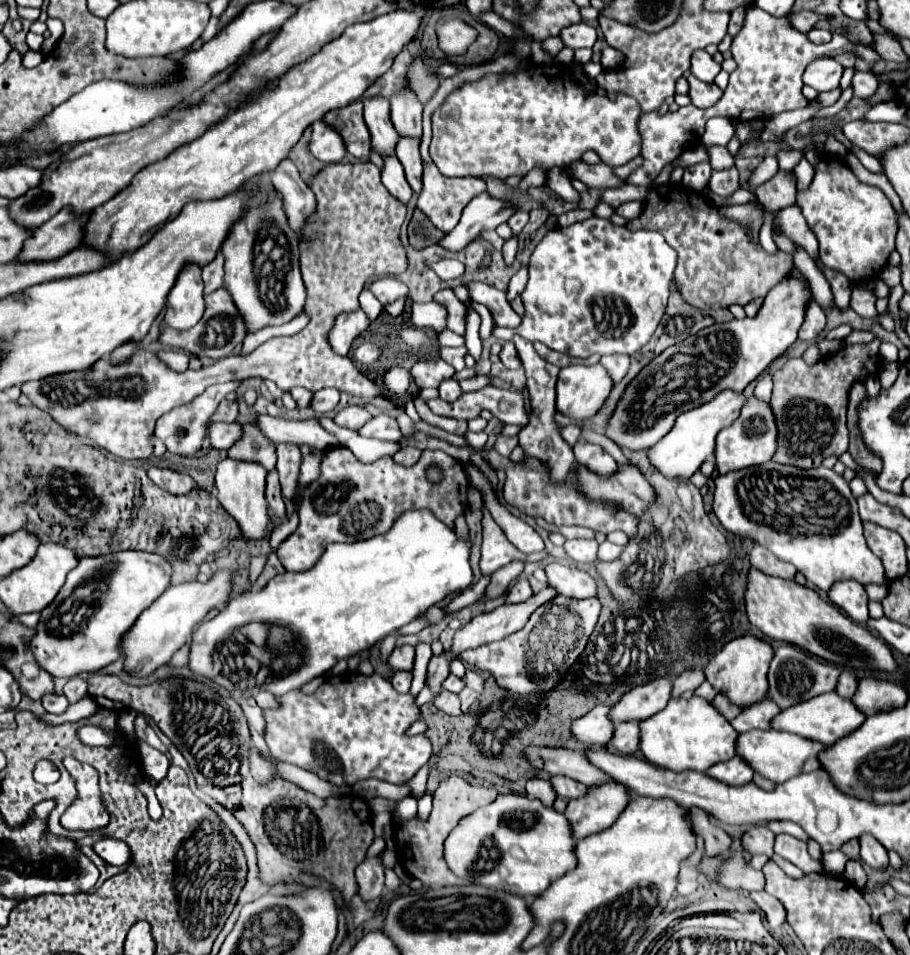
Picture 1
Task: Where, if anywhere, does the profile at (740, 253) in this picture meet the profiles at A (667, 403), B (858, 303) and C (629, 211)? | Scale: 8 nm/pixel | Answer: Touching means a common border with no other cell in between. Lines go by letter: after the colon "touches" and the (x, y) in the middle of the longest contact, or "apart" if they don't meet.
A: touches (776, 284)
B: apart
C: touches (640, 213)

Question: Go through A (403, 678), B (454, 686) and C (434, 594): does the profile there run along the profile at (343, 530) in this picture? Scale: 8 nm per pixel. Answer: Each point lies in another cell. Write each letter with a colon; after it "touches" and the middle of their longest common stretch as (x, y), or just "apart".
A: apart
B: apart
C: touches (375, 535)

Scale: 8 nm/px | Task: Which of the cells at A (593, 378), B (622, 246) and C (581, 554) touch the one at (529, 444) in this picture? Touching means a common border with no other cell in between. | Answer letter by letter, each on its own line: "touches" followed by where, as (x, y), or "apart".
A: touches (555, 392)
B: touches (522, 337)
C: apart

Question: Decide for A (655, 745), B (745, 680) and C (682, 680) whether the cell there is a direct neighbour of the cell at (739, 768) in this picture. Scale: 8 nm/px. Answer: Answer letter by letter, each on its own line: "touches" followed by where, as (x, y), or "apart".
A: touches (718, 762)
B: apart
C: apart

